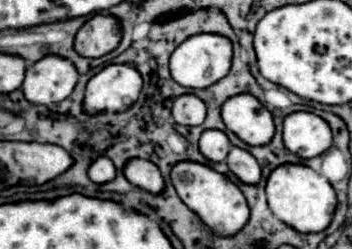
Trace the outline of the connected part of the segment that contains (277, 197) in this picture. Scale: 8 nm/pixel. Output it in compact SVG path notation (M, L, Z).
M298 163L278 165L266 181L266 197L272 213L300 233L316 233L328 227L336 209L336 193L326 177Z

